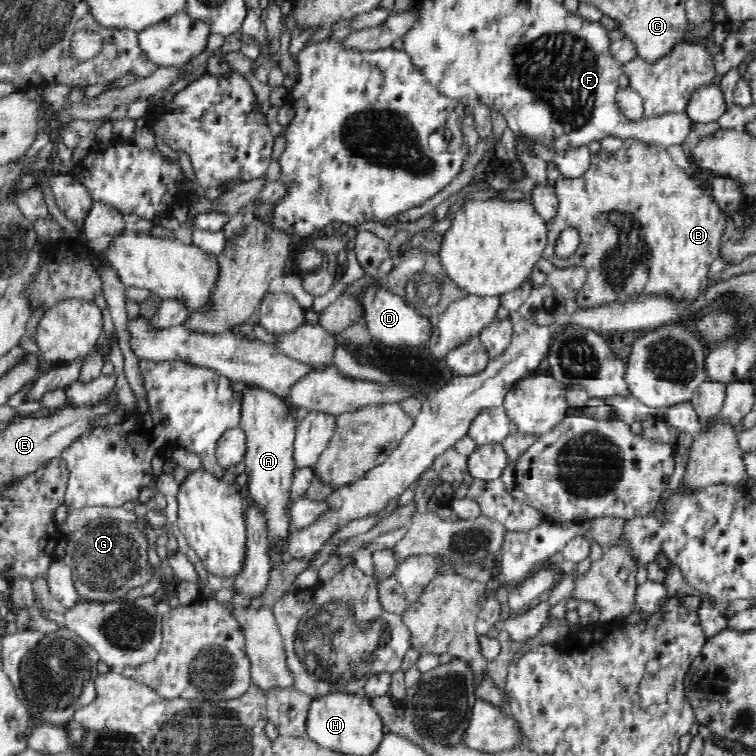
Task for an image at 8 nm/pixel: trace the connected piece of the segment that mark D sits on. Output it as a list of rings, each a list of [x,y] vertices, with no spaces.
[[[373,285],[364,289],[361,302],[365,304],[366,326],[370,334],[376,339],[380,346],[426,346],[432,336],[432,322],[428,317],[421,316],[413,308],[393,292],[383,286]]]

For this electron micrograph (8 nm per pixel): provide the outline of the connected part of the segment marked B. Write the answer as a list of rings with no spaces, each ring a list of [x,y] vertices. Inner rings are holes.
[[[627,138],[622,143],[622,146],[614,152],[608,152],[601,149],[599,152],[591,154],[591,166],[588,172],[581,178],[566,179],[562,176],[558,177],[556,183],[553,184],[555,194],[559,199],[558,215],[552,223],[548,223],[548,241],[547,248],[544,250],[542,257],[554,263],[558,267],[569,267],[574,265],[582,265],[588,269],[588,276],[586,276],[586,284],[582,290],[575,297],[577,305],[583,308],[592,308],[599,304],[606,302],[626,302],[626,300],[644,298],[648,294],[658,294],[658,292],[669,292],[669,296],[673,296],[675,300],[694,300],[702,289],[708,286],[708,274],[712,261],[720,261],[720,248],[722,248],[722,236],[724,236],[724,229],[726,228],[726,217],[729,213],[722,211],[716,202],[712,199],[709,190],[702,190],[696,180],[690,178],[686,172],[677,166],[672,161],[666,148],[660,145],[652,145],[642,142],[637,138]],[[567,229],[574,229],[580,235],[580,244],[574,254],[567,257],[560,257],[556,255],[556,244],[560,239],[560,234]]]

